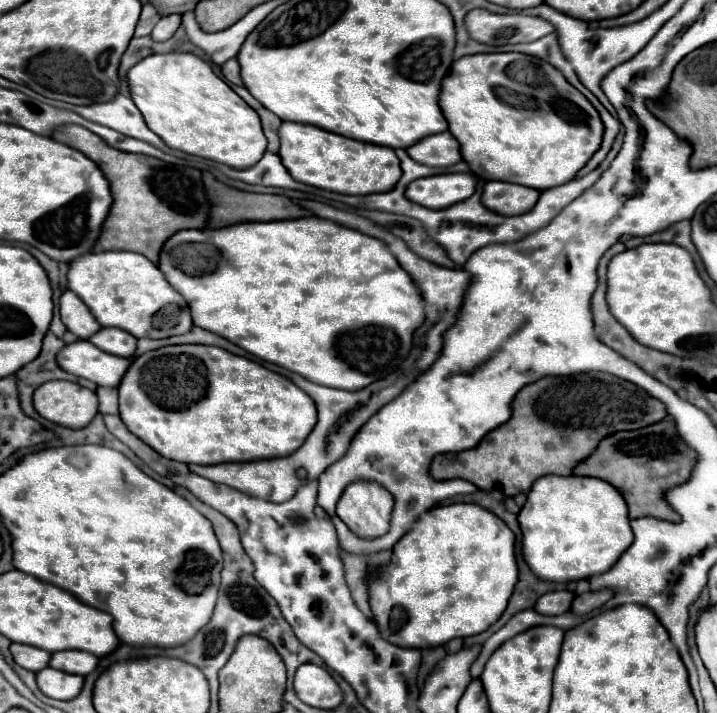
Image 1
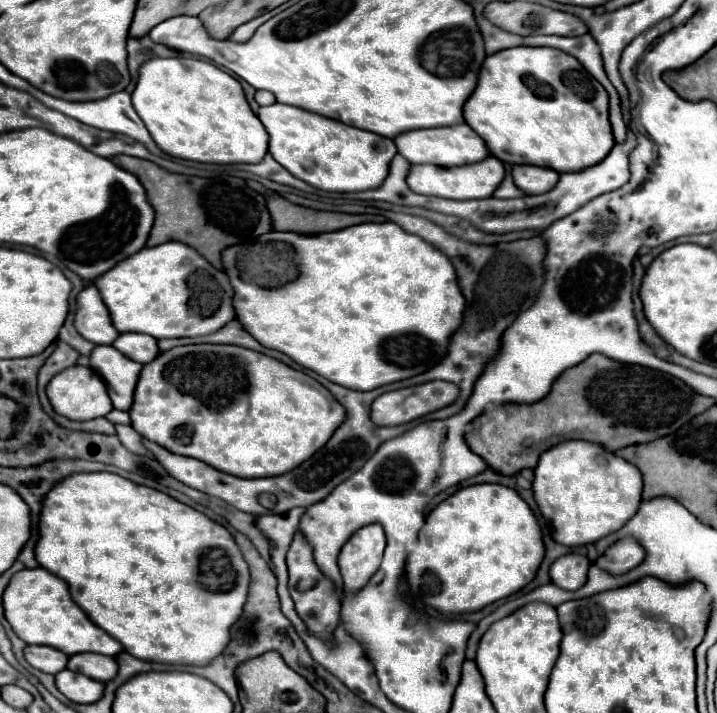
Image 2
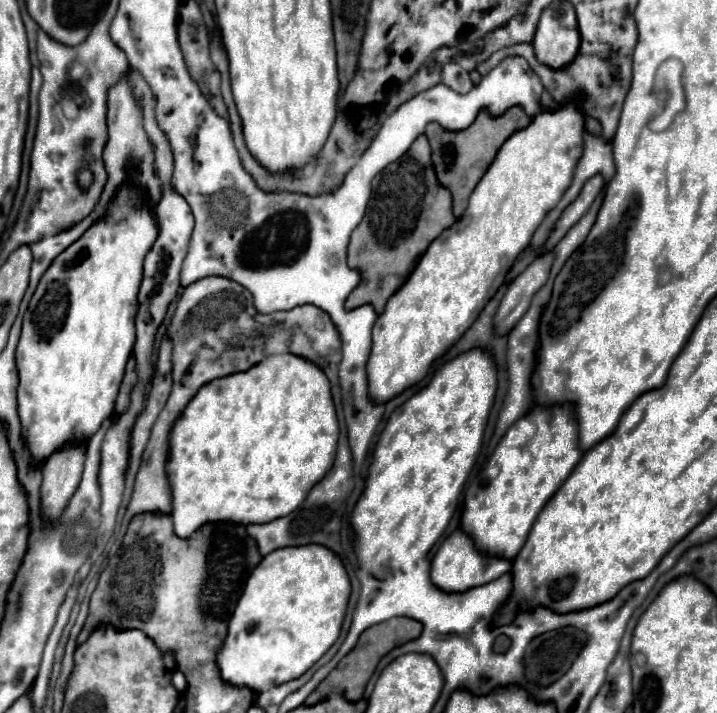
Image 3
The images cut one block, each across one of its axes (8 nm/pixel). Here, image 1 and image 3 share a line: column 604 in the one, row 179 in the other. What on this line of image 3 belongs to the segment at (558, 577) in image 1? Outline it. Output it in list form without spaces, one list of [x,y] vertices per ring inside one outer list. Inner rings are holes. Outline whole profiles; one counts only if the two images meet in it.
[[[564,104],[556,112],[544,112],[542,116],[536,116],[528,128],[518,130],[510,136],[510,140],[506,140],[504,148],[498,152],[498,158],[494,158],[494,164],[474,188],[464,216],[430,244],[430,248],[418,260],[414,272],[408,276],[406,284],[390,296],[384,312],[376,318],[372,328],[372,350],[366,364],[368,392],[372,402],[384,404],[400,396],[406,388],[424,380],[432,362],[442,358],[446,350],[450,350],[474,324],[488,300],[502,286],[518,254],[530,244],[532,234],[544,220],[546,212],[560,202],[562,194],[570,186],[578,156],[582,154],[582,132],[582,114],[574,104]]]

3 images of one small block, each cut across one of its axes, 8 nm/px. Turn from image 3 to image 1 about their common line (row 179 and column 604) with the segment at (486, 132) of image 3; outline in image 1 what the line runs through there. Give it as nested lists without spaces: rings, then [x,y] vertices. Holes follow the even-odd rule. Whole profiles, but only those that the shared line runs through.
[[[666,416],[658,424],[634,432],[616,432],[606,436],[596,450],[582,460],[572,474],[574,476],[592,476],[612,484],[626,500],[630,510],[630,520],[638,516],[654,516],[670,522],[678,522],[680,516],[666,504],[664,492],[672,486],[678,486],[688,480],[696,454],[692,454],[676,434],[674,422]]]

